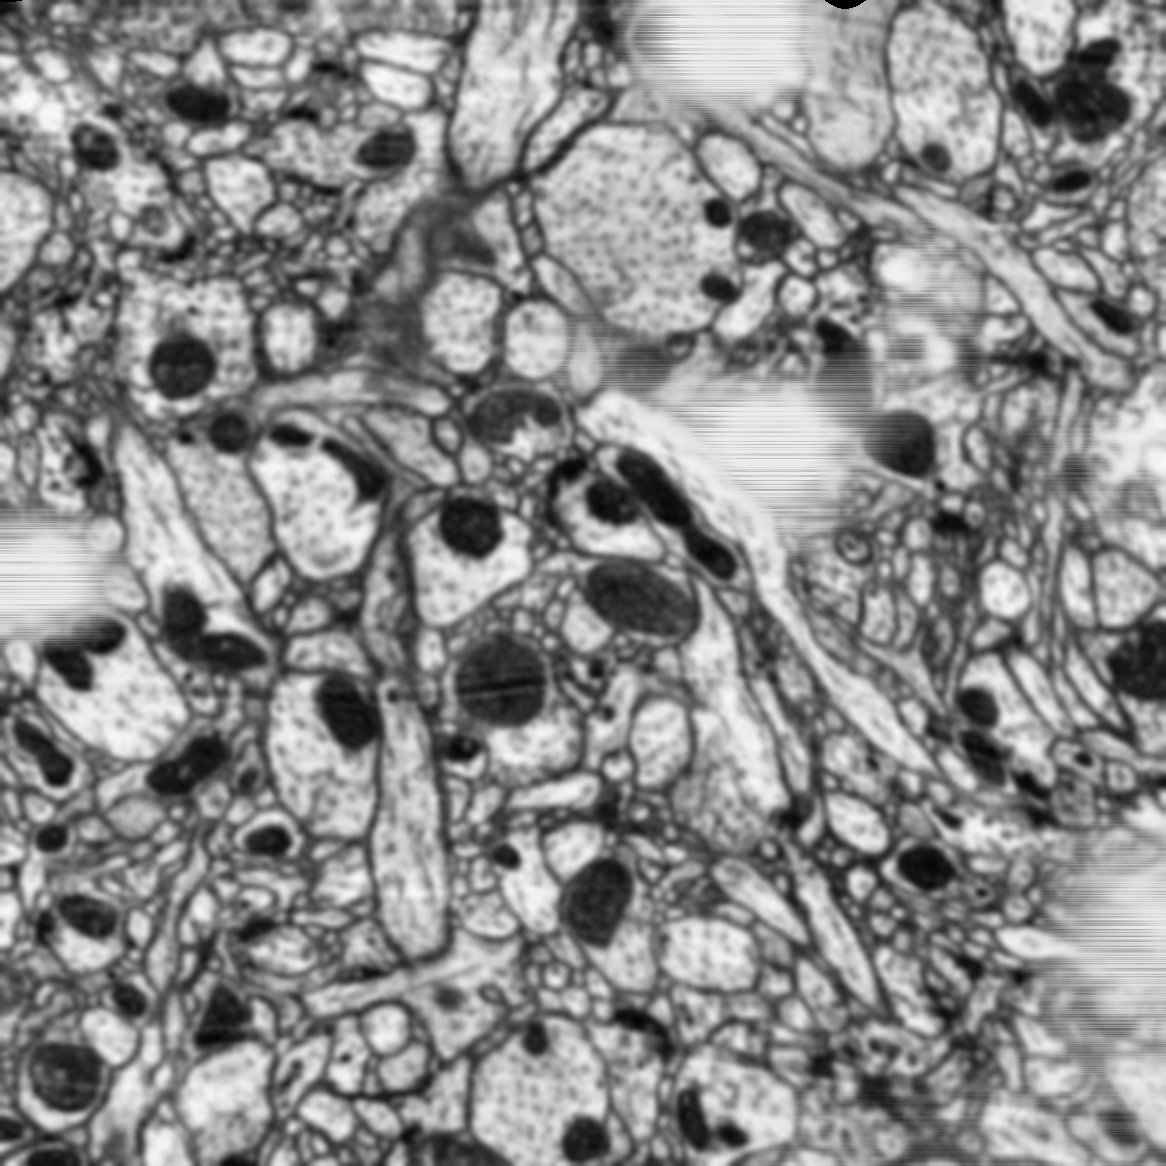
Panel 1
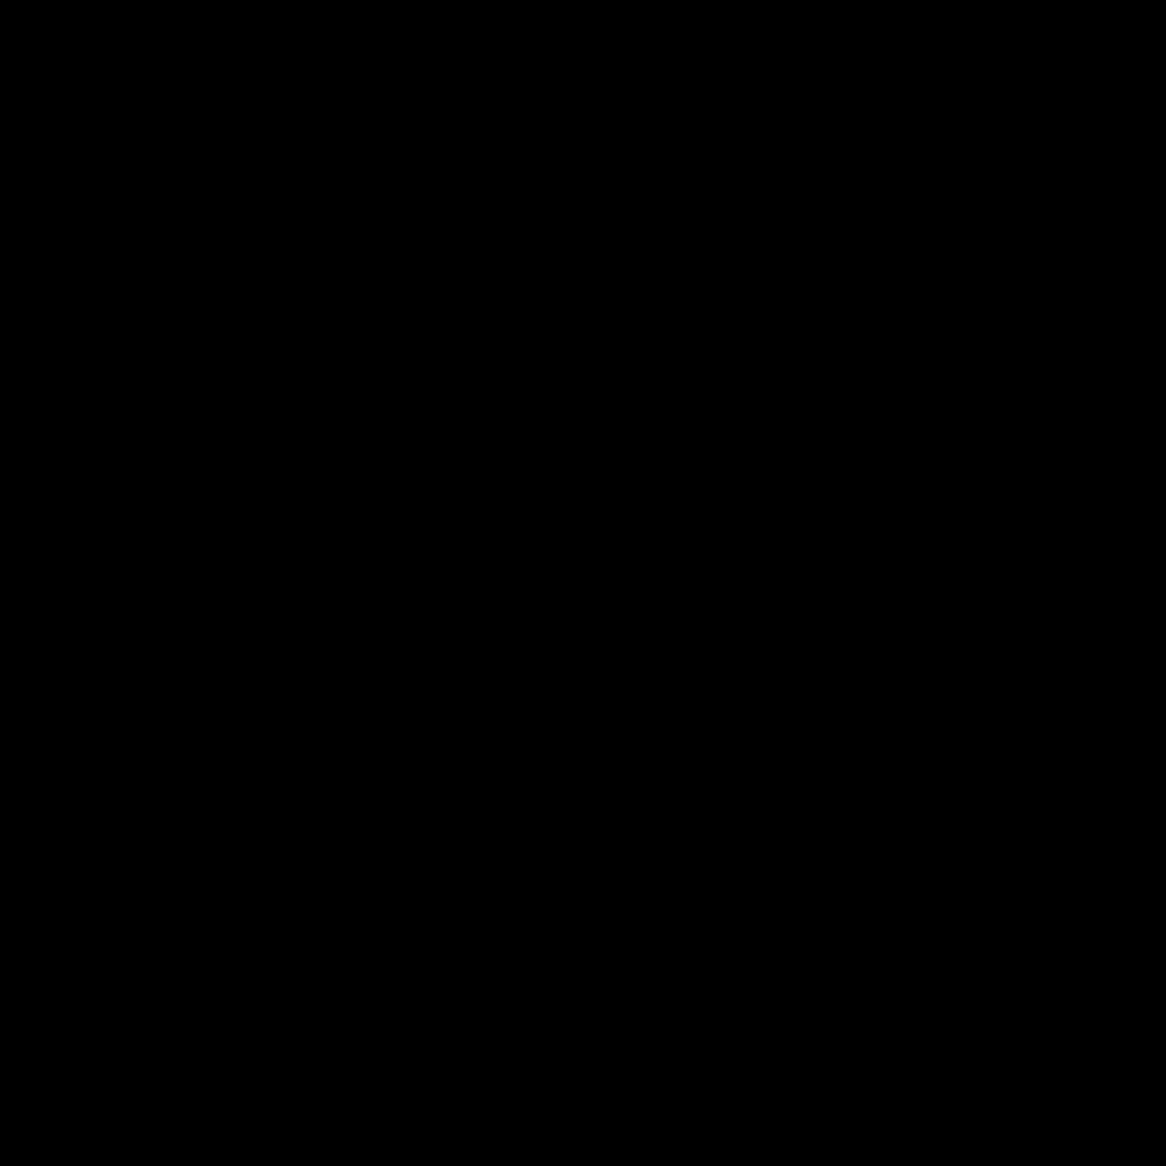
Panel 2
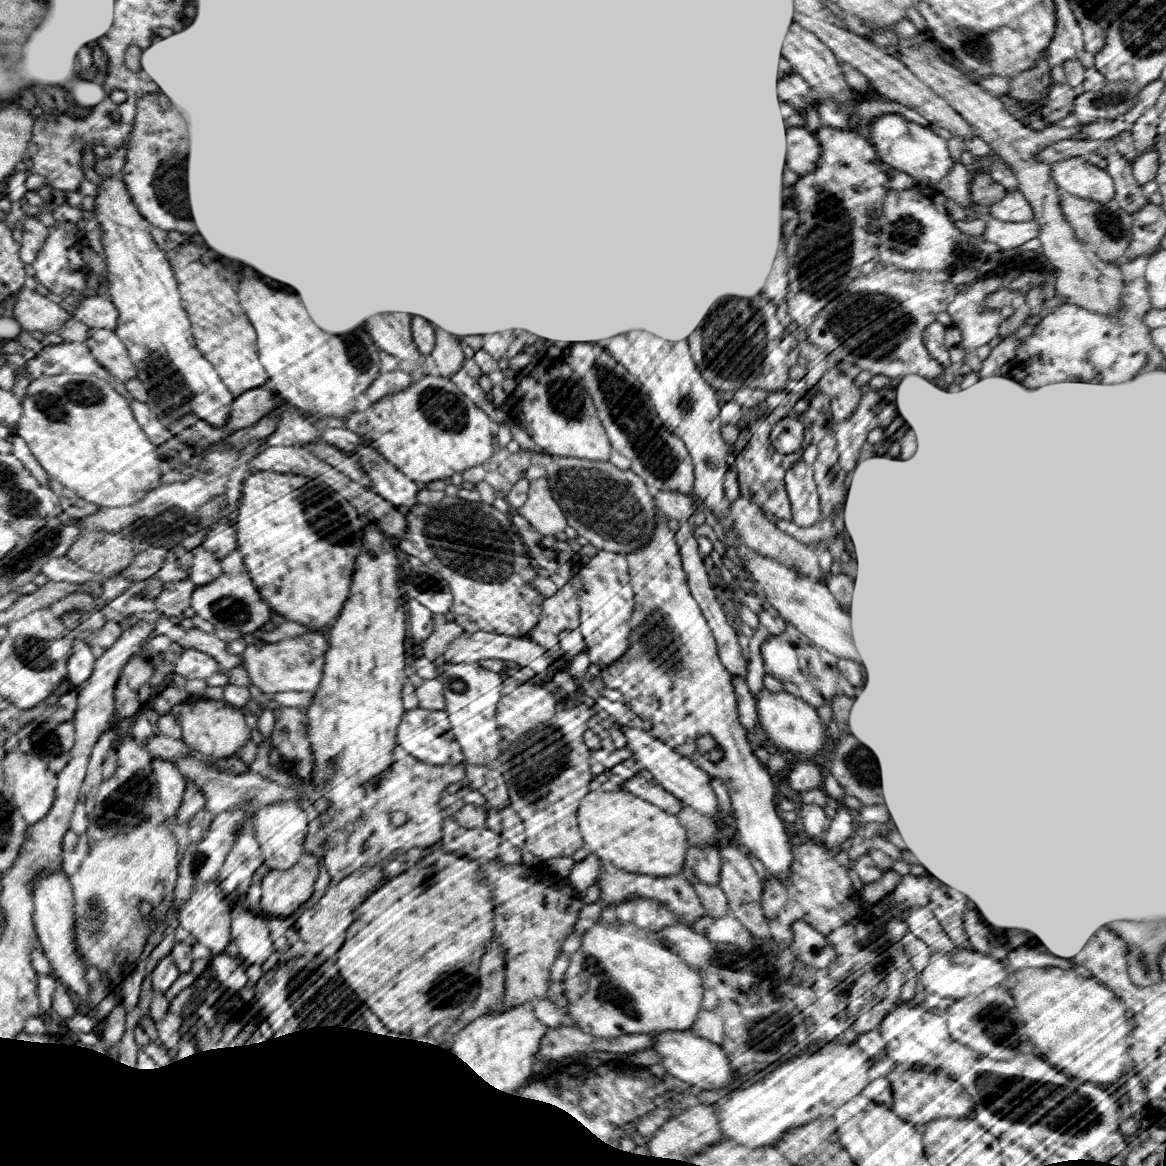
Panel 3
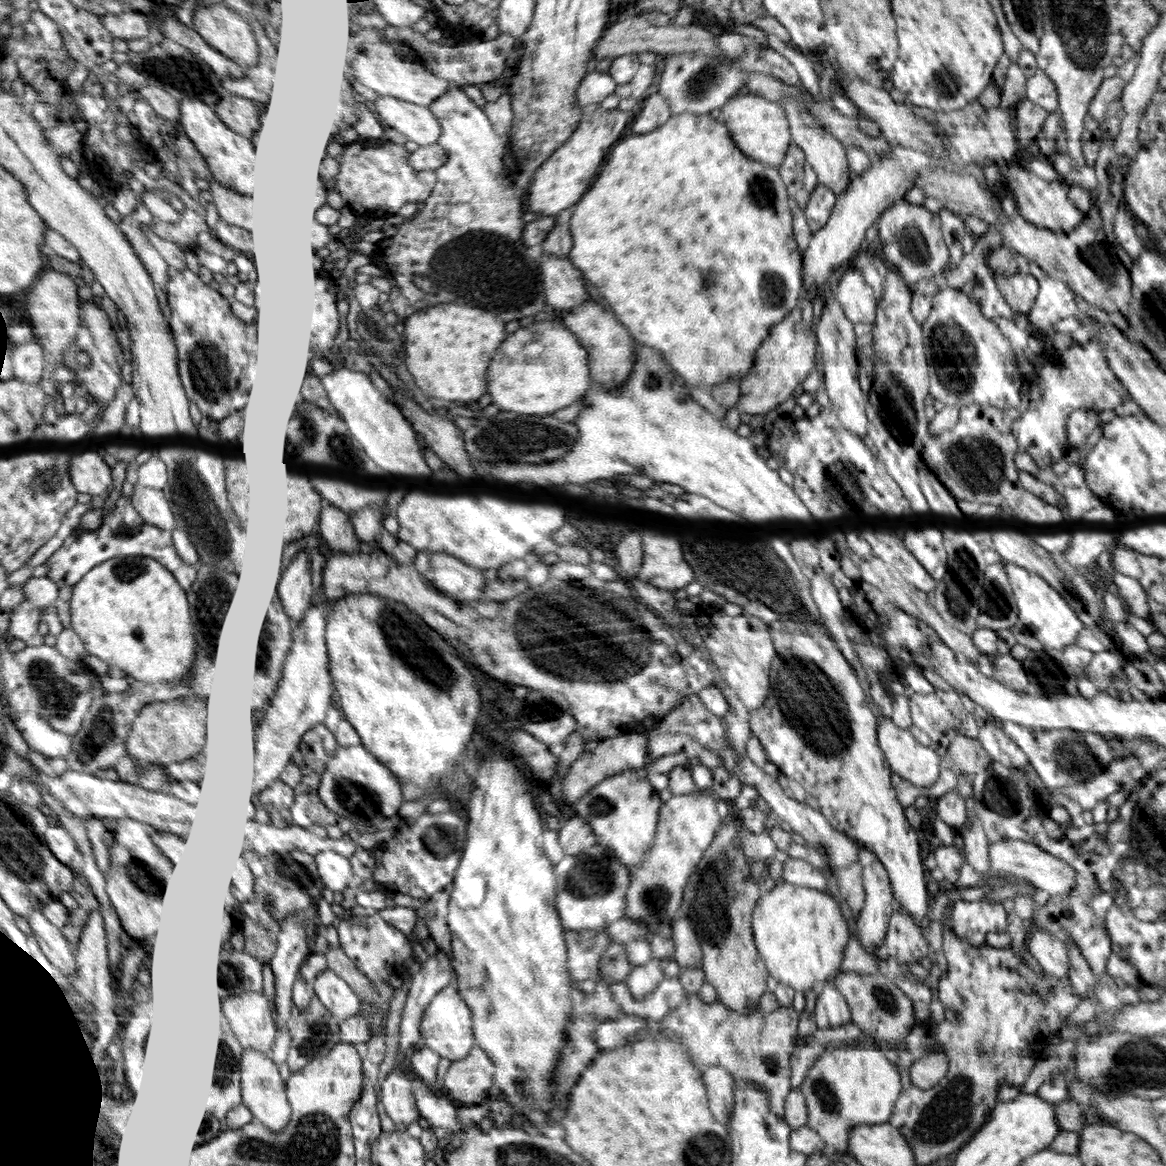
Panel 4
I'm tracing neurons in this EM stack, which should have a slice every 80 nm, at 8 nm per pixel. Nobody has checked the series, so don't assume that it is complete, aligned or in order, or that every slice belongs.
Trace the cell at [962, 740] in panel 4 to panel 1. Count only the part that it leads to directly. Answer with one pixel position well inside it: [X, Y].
[913, 820]

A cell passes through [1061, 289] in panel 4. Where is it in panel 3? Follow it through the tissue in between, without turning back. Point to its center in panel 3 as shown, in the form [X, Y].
[1014, 235]

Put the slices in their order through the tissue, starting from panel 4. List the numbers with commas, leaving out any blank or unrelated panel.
4, 3, 1

